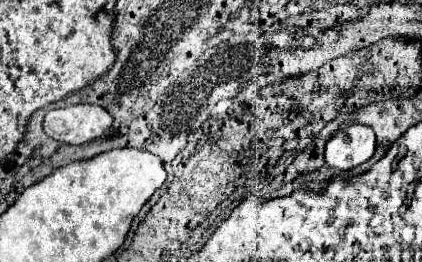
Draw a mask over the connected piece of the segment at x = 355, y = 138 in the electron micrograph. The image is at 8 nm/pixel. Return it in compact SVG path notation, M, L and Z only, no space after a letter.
M351 124L327 142L325 162L337 170L351 170L367 162L375 152L375 136L369 126Z

